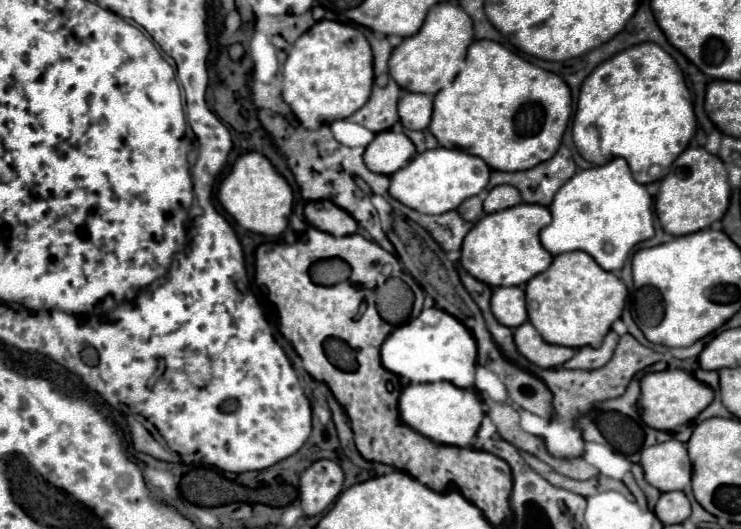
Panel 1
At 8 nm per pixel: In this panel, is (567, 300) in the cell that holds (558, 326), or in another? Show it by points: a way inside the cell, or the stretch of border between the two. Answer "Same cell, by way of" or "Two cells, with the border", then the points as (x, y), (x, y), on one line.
Same cell, by way of (568, 331)

